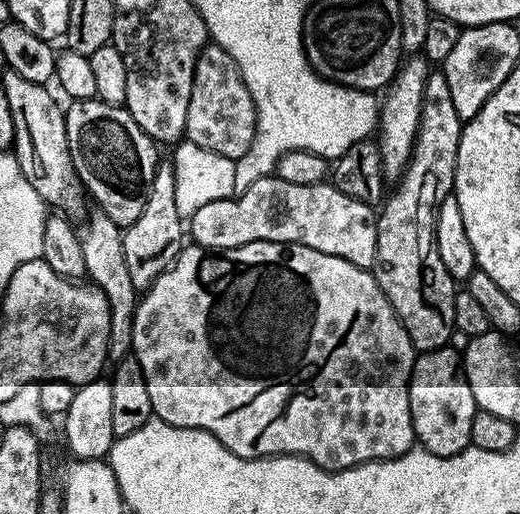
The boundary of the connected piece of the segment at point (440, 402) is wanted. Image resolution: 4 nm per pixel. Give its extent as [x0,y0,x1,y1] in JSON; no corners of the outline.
[410,346,479,456]

